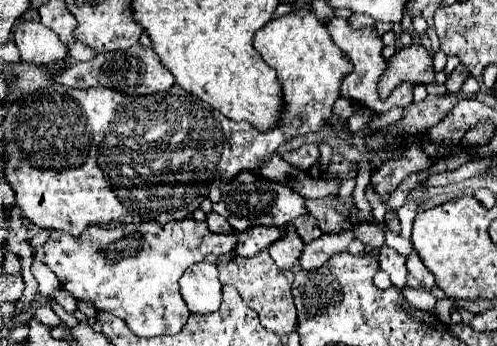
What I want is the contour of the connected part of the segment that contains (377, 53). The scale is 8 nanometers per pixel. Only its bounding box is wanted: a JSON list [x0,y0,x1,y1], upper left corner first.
[327,17,413,113]

